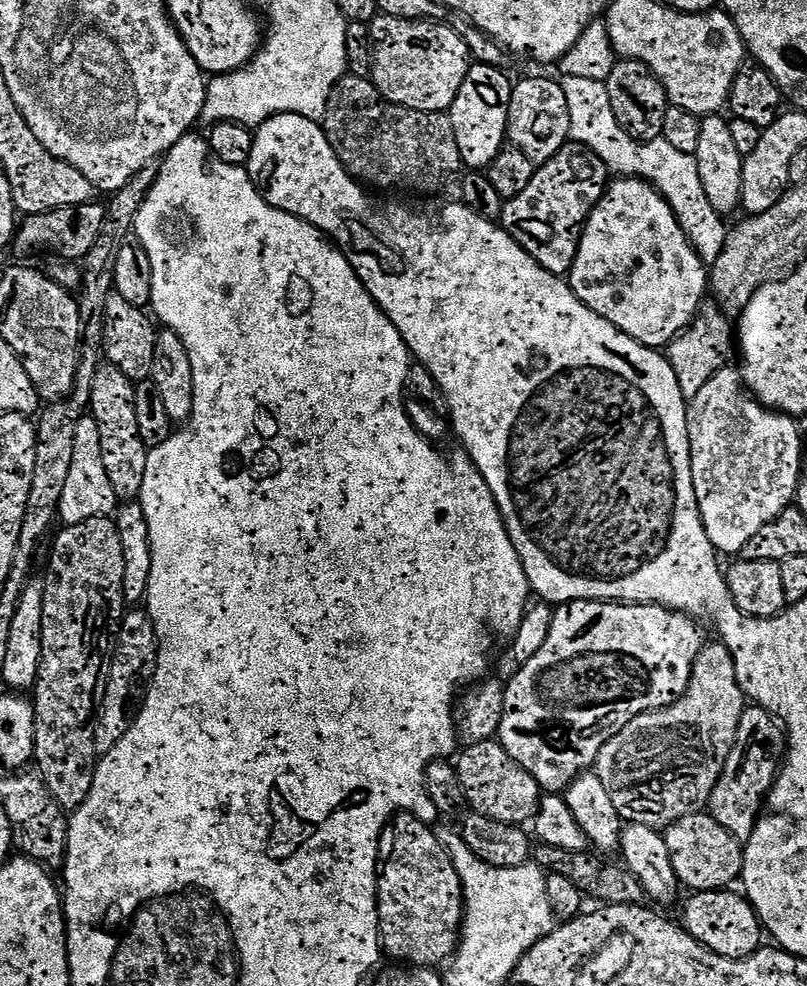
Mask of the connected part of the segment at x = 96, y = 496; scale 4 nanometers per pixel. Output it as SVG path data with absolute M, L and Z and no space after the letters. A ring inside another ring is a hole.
M85 414L80 417L74 430L74 456L70 462L70 475L66 477L66 490L62 490L59 519L69 525L86 522L86 518L95 516L111 517L118 508L114 486L110 486L112 475L102 458L102 438L98 422L91 414Z

